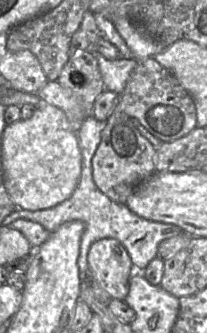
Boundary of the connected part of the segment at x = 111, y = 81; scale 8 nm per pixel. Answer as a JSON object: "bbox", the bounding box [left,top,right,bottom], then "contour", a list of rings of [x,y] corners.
{"bbox":[87,43,138,95],"contour":[[[91,43],[87,50],[92,53],[98,61],[105,90],[121,95],[138,61],[136,59],[123,58],[108,60],[99,52],[92,50]]]}

